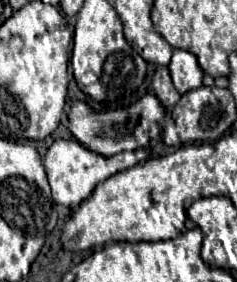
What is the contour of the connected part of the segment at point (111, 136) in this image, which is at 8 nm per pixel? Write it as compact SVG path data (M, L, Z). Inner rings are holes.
M152 94L142 96L130 108L108 108L108 110L96 112L90 104L74 102L74 104L70 104L70 112L68 112L70 130L72 130L74 138L80 144L84 144L86 148L90 148L102 156L114 156L124 150L136 150L136 148L148 146L150 140L160 136L160 126L158 126L160 118L164 118L164 108L158 102L158 98Z

